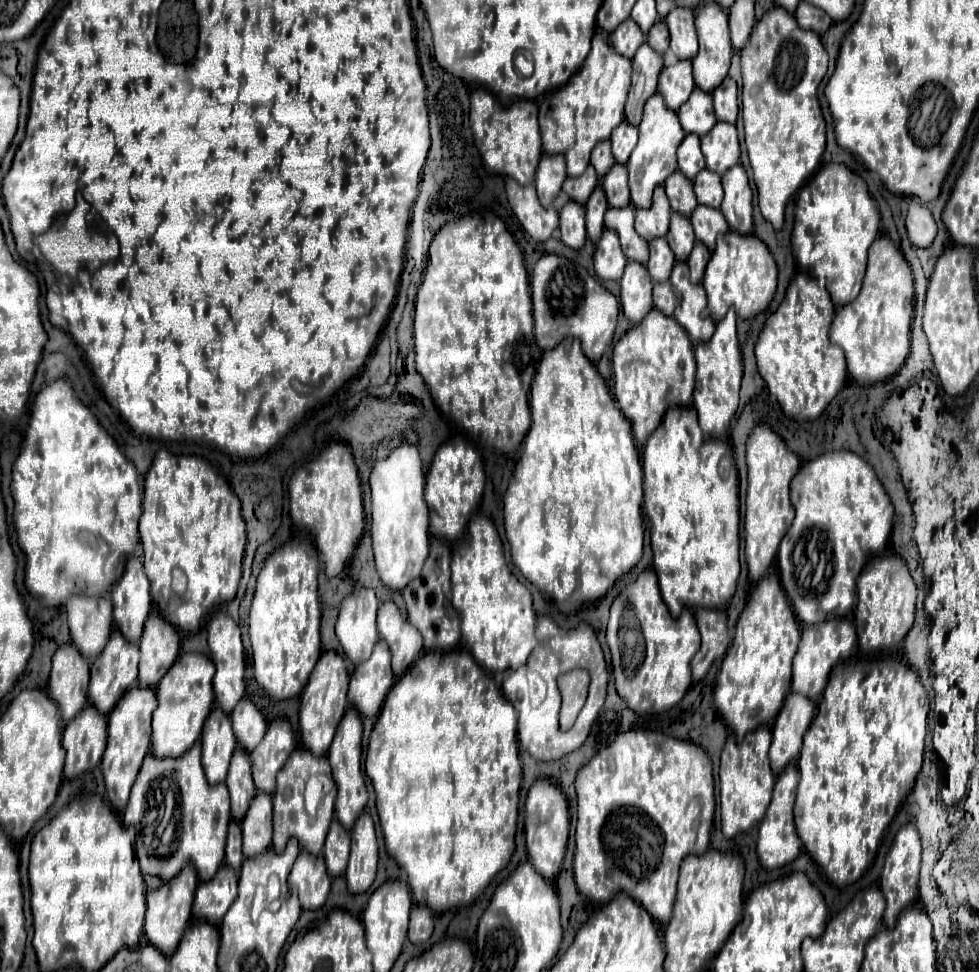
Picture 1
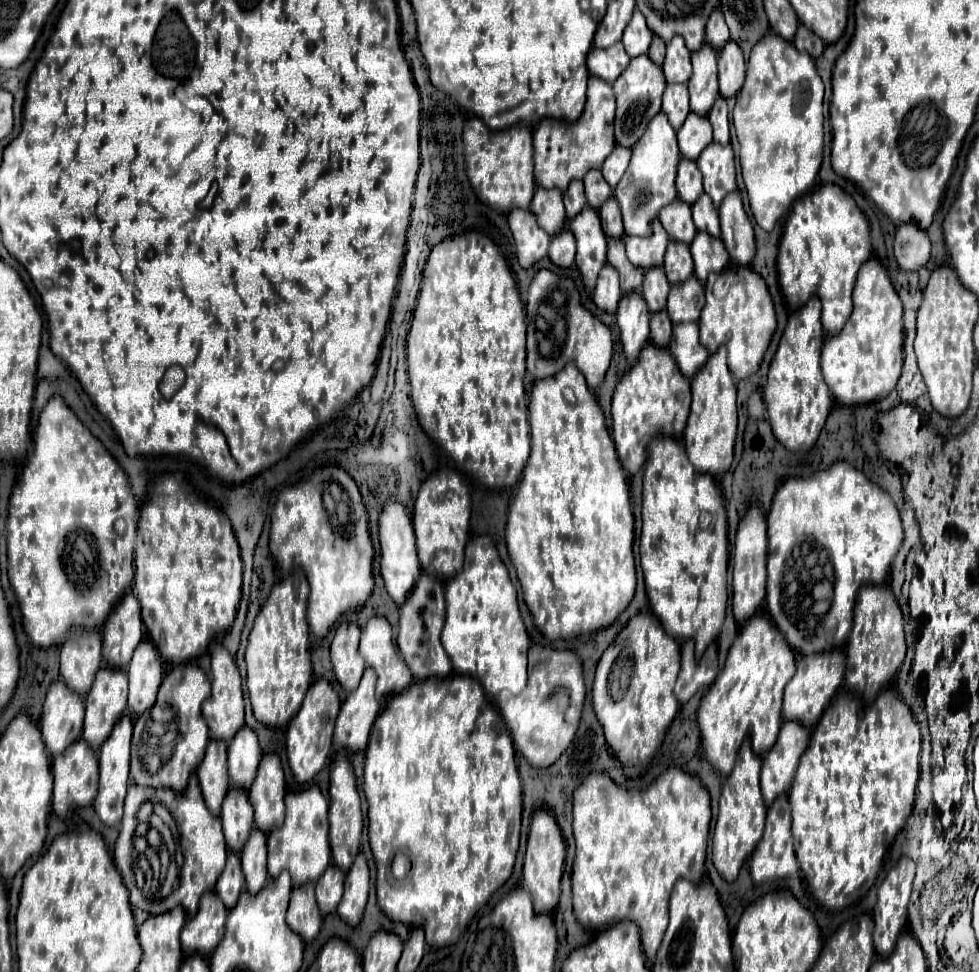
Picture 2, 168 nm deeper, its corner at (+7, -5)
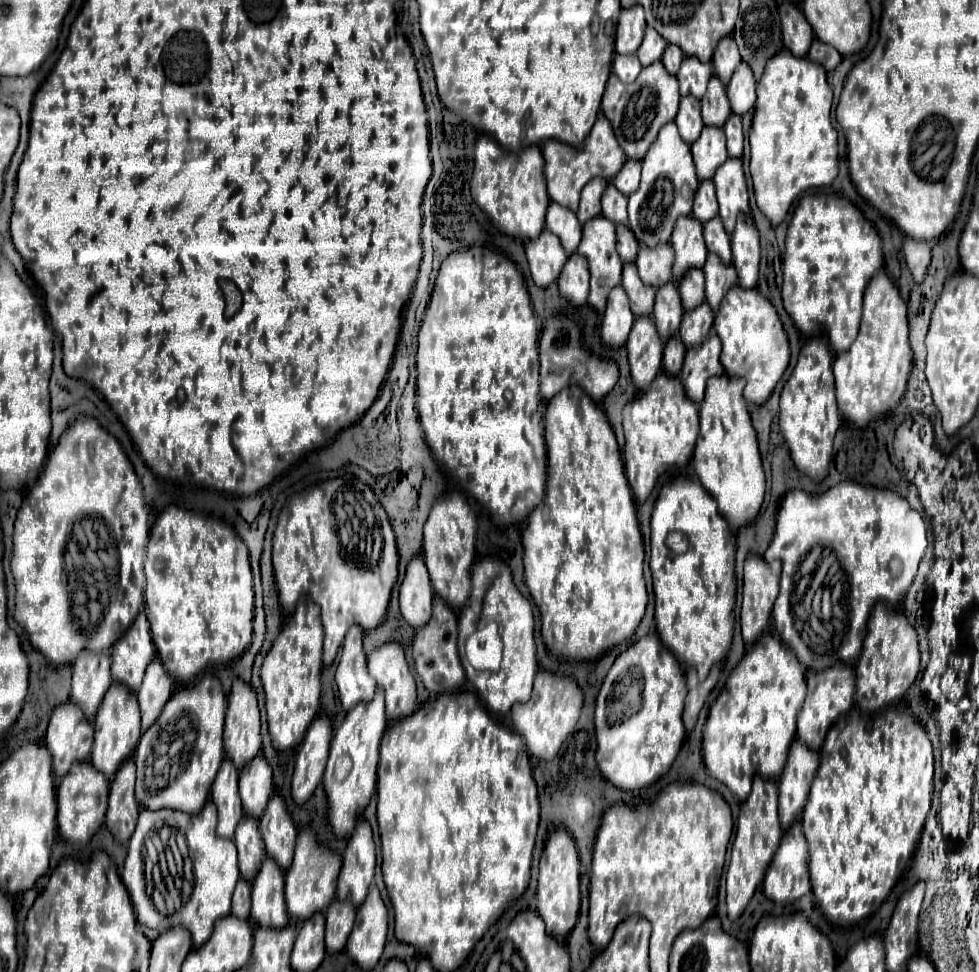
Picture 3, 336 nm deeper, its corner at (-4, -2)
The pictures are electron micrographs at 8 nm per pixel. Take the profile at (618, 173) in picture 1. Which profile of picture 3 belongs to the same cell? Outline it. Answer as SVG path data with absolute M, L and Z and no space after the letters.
M622 224L616 226L616 248L624 262L634 262L640 246L638 246L638 240L634 238L634 232L628 226L622 226Z

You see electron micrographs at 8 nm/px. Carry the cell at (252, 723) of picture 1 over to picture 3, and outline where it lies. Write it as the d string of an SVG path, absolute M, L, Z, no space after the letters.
M258 752L240 770L240 798L244 812L260 818L272 794L272 768L262 752Z

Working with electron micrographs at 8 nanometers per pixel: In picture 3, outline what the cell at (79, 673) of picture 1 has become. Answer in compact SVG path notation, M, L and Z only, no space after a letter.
M72 700L56 706L46 730L56 776L64 776L76 760L86 760L94 744L94 726Z

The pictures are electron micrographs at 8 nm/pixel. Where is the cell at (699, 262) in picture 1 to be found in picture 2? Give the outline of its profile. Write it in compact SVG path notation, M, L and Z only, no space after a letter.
M691 275L683 285L673 285L667 299L667 315L673 323L697 323L705 305L705 289Z

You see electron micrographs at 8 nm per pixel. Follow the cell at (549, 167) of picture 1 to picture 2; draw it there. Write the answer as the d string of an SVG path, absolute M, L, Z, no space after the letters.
M537 187L531 201L531 213L537 217L539 227L543 227L551 237L555 237L555 233L559 233L563 225L567 225L563 193L559 189Z

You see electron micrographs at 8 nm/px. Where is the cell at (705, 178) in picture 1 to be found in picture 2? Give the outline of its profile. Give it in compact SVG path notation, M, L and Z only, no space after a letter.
M703 195L695 205L693 205L693 221L697 231L703 231L711 237L719 237L719 215L707 195Z

